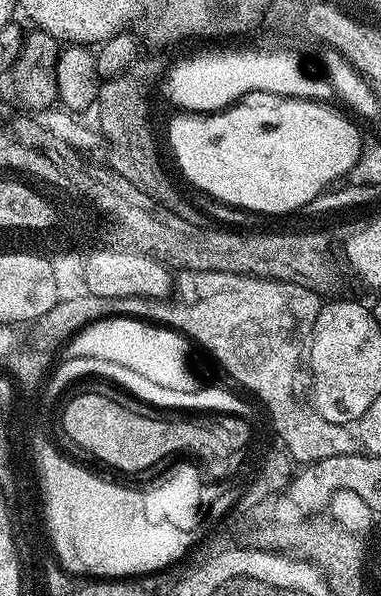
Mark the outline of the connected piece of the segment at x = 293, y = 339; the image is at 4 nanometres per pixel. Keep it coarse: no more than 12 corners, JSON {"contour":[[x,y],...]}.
{"contour":[[180,273],[171,301],[59,300],[41,343],[102,318],[177,330],[268,407],[300,464],[357,452],[313,399],[324,304],[300,284]]}

